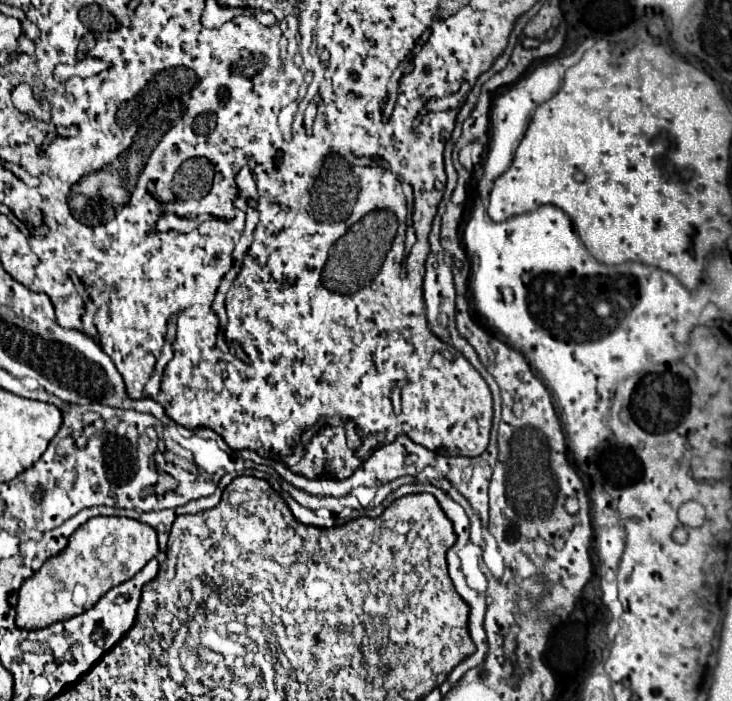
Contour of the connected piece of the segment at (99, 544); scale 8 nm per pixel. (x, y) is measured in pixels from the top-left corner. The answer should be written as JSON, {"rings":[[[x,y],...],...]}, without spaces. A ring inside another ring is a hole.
{"rings":[[[95,516],[79,526],[63,552],[51,556],[19,588],[15,626],[21,630],[39,630],[61,620],[83,614],[99,602],[113,586],[133,578],[159,552],[157,534],[151,526],[117,516]]]}

